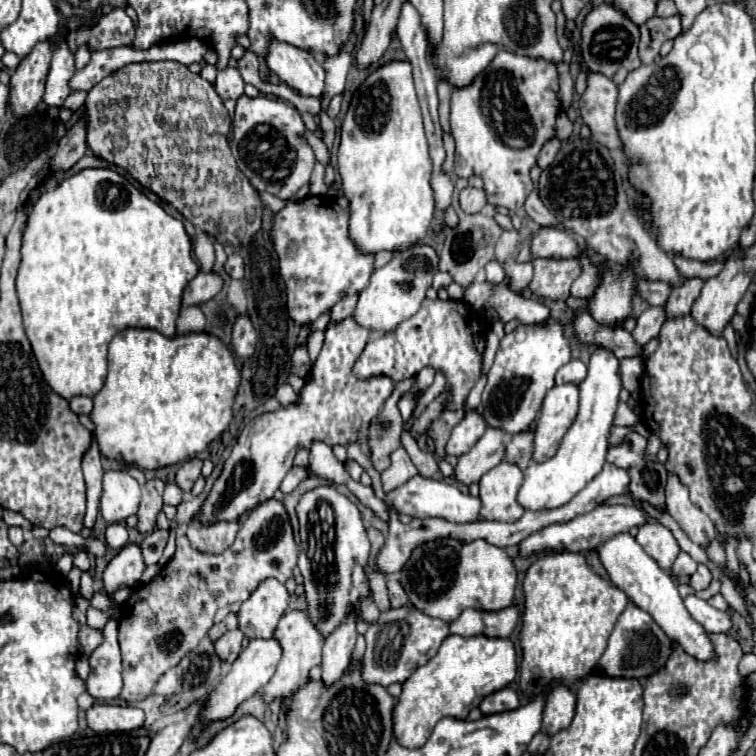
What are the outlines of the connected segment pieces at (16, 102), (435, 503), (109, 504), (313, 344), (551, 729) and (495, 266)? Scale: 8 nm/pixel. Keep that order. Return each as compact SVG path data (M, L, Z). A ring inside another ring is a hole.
M44 40L34 46L34 50L20 62L10 78L10 98L8 108L16 116L30 114L44 94L44 78L48 76L48 66L52 60L52 42Z
M416 474L410 478L406 484L398 486L396 490L386 494L386 506L396 510L398 514L408 514L412 518L444 518L448 522L464 524L464 522L474 522L480 520L480 498L474 498L470 494L460 492L456 486L448 484L448 480L432 480Z
M110 470L104 474L104 492L100 514L108 524L124 522L136 514L140 504L140 484L126 470Z
M316 331L310 334L308 338L308 354L311 362L311 368L313 368L314 363L320 353L320 350L324 343L324 332Z
M554 686L546 698L546 706L542 712L542 732L554 736L556 732L570 726L576 710L576 696L568 686Z
M492 260L492 262L488 262L488 266L486 266L486 280L488 282L492 282L492 284L498 284L498 282L504 282L504 268L500 266L500 262L496 262L496 260Z

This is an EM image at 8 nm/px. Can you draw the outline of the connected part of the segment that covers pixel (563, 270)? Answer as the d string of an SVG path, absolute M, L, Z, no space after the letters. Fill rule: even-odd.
M538 258L532 260L534 278L530 290L540 298L566 300L570 296L572 282L580 276L578 260L556 260L556 258Z

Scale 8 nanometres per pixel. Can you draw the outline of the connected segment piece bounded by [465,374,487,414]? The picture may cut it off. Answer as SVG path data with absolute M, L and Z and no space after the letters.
M482 374L466 399L465 414L468 411L480 408L480 404L482 403L482 392L484 391L486 384L487 375Z

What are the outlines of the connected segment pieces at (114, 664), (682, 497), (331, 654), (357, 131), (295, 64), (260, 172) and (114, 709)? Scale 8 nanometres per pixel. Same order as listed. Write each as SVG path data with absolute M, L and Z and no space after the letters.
M110 620L104 630L104 642L92 652L90 666L92 672L86 680L88 694L98 700L114 700L122 690L120 676L120 648L118 648L118 622Z
M668 474L666 510L678 522L678 526L686 532L686 536L700 548L706 548L708 542L712 542L712 538L718 536L712 520L698 506L690 502L688 488L680 484L678 476L674 474Z
M348 614L322 648L322 684L332 686L350 666L350 656L356 644L356 616Z
M390 62L386 66L380 66L362 82L358 92L354 94L342 122L338 172L342 180L342 192L350 202L348 234L352 242L356 242L356 250L360 250L362 254L376 254L380 250L404 252L426 236L434 218L434 194L430 186L432 162L428 156L428 142L424 136L410 62Z
M270 38L268 54L264 56L264 60L270 72L274 72L292 90L300 92L302 96L322 96L326 74L312 52Z
M242 96L236 102L234 138L230 142L238 170L252 182L256 190L290 200L304 184L308 184L316 162L312 148L304 140L304 130L306 128L300 112L292 104L266 96Z
M94 704L86 710L86 718L94 732L124 732L136 730L144 724L144 712L134 706Z

